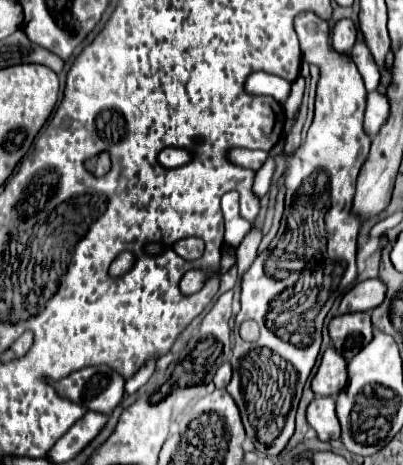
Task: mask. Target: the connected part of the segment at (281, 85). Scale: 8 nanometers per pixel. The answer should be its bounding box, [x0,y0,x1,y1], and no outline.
[245,71,291,104]

